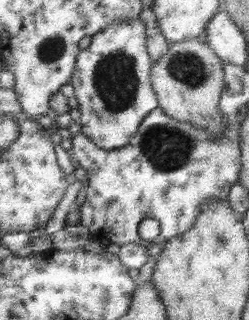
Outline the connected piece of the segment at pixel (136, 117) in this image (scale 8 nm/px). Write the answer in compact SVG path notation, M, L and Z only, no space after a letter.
M141 19L112 24L91 38L89 47L77 58L77 72L71 84L81 115L81 131L104 149L128 146L142 121L159 107L159 98L151 82L153 57L149 54L148 29Z

